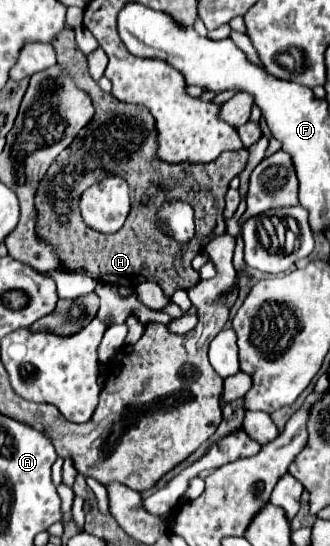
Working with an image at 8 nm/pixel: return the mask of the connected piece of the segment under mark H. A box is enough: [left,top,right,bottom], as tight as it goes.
[35,29,247,297]

